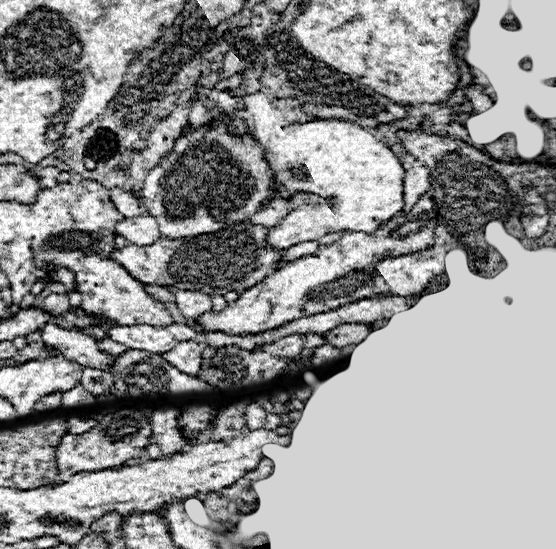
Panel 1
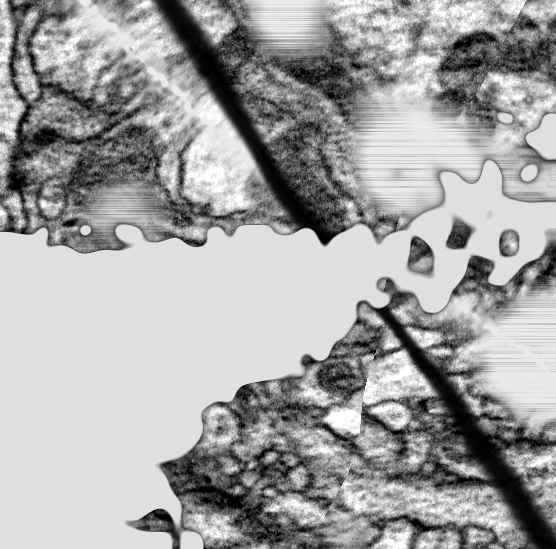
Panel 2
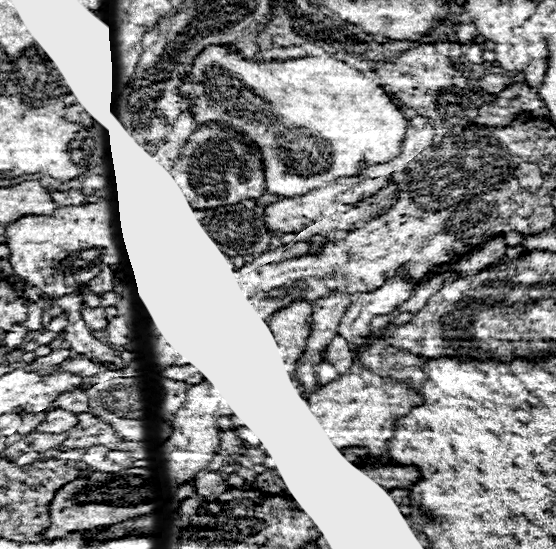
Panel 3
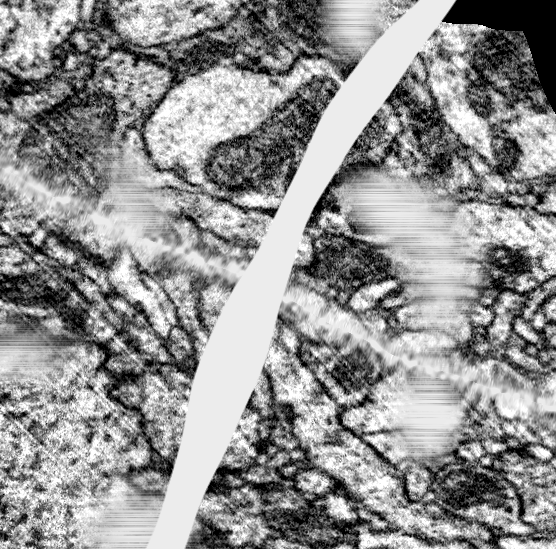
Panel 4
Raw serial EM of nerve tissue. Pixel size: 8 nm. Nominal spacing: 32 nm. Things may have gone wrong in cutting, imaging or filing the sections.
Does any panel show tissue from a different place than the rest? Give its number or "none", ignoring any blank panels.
none

